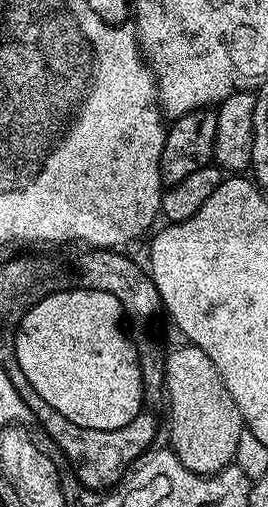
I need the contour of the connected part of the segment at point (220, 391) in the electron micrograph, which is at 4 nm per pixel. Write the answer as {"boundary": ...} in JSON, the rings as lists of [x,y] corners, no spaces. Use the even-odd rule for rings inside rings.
{"boundary":[[[196,346],[177,347],[168,353],[165,376],[165,398],[171,401],[169,446],[181,464],[189,472],[208,476],[232,465],[245,427],[233,396],[229,396],[229,388],[225,388],[217,368],[213,368],[213,360]]]}

